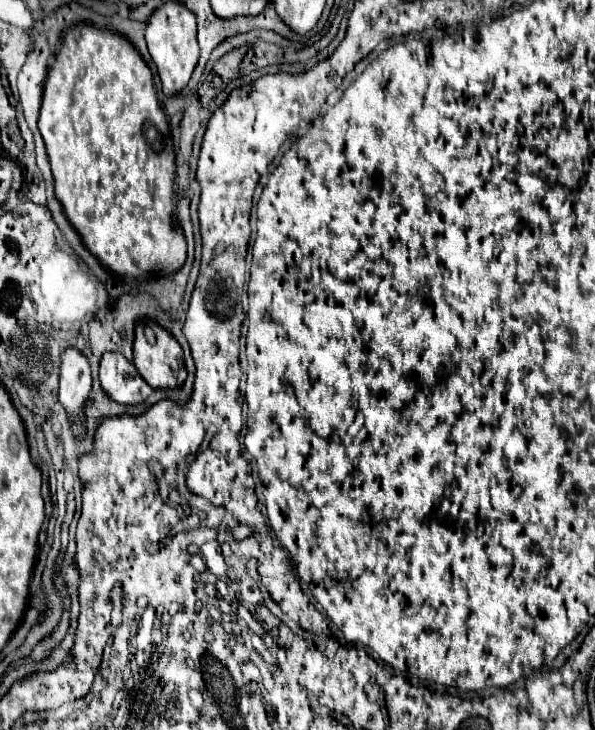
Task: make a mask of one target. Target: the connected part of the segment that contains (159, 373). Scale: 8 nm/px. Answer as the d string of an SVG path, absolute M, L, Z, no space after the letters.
M154 325L156 343L150 345L142 329L136 327L134 365L152 389L174 389L186 381L184 355L178 341L160 325Z

